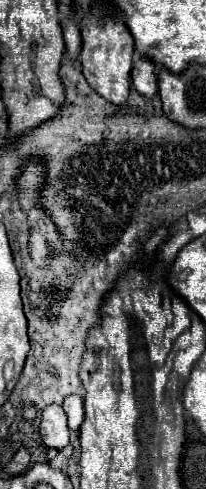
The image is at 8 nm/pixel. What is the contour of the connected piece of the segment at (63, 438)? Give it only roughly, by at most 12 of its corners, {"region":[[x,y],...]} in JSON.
{"region":[[62,406],[42,412],[40,436],[48,448],[64,448],[70,428]]}

